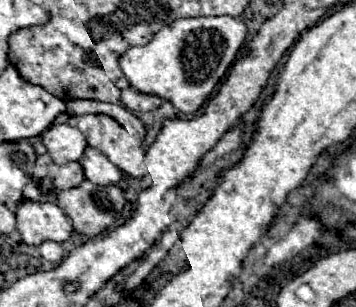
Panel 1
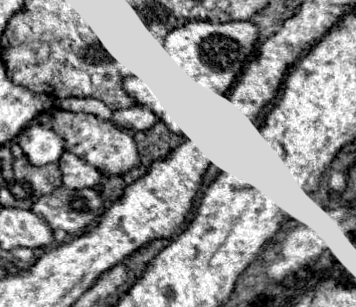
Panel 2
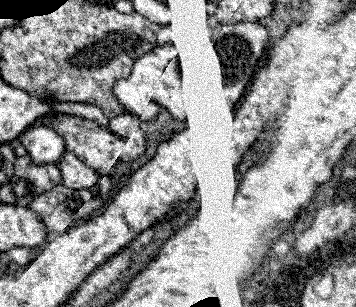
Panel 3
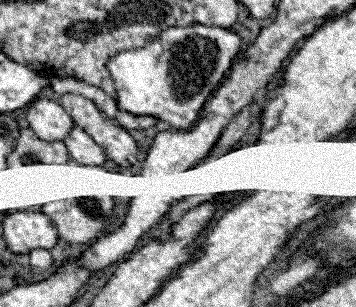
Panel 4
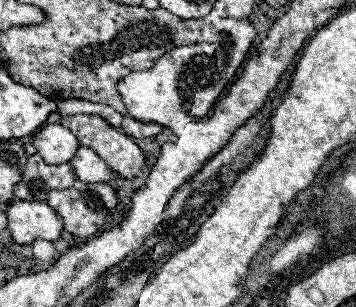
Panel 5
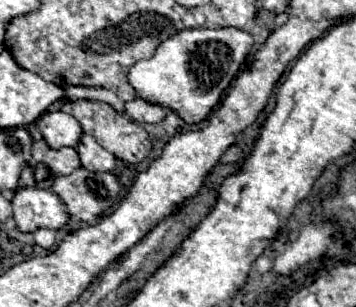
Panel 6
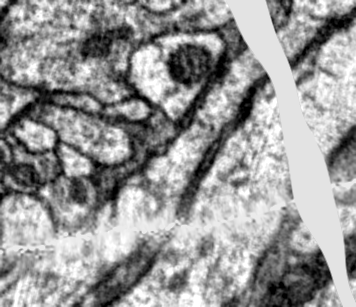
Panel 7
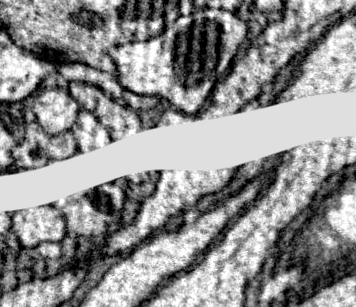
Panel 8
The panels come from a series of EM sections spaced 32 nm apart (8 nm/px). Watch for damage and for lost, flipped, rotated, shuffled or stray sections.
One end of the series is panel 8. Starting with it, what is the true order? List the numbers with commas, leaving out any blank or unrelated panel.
8, 4, 5, 1, 6, 3, 2, 7

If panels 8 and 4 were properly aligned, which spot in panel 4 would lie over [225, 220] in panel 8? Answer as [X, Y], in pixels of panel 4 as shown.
[213, 214]

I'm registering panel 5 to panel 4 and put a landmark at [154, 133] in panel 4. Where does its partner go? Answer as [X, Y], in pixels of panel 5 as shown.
[159, 142]

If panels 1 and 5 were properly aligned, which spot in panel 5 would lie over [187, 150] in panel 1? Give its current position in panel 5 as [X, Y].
[196, 151]

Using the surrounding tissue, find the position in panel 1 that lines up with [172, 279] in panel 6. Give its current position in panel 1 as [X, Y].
[177, 292]

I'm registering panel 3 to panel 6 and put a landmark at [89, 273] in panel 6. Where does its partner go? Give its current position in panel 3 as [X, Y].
[78, 273]

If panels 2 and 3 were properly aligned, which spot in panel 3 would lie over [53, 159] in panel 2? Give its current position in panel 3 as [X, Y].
[54, 158]

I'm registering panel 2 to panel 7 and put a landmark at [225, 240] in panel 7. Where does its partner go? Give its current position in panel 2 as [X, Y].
[210, 255]

